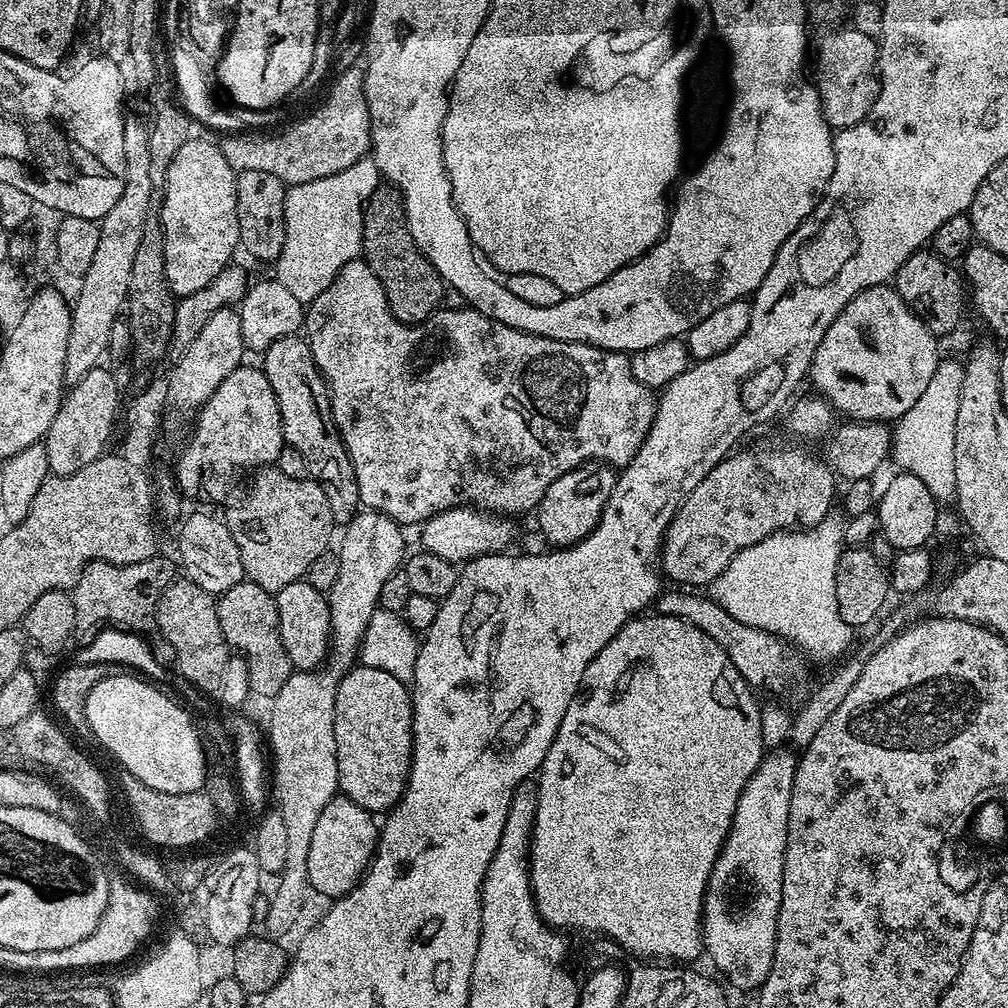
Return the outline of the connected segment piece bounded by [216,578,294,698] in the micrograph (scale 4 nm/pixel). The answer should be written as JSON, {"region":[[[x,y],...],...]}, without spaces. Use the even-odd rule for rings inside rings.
{"region":[[[245,578],[238,586],[230,586],[230,590],[219,593],[216,609],[224,643],[243,656],[246,662],[252,692],[265,698],[276,696],[278,690],[286,686],[294,669],[286,654],[286,646],[282,646],[275,595],[262,590],[262,586],[258,586],[253,580]]]}

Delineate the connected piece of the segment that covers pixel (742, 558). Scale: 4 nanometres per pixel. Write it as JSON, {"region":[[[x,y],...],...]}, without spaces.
{"region":[[[829,514],[814,528],[785,530],[762,538],[762,542],[737,554],[730,566],[726,566],[726,570],[722,570],[722,574],[718,574],[718,578],[712,581],[712,599],[718,602],[718,606],[722,606],[722,610],[726,610],[726,614],[738,618],[738,622],[746,622],[746,626],[761,628],[774,636],[780,636],[805,657],[813,656],[816,660],[828,660],[831,656],[843,657],[849,651],[847,648],[854,636],[853,628],[842,622],[842,614],[838,614],[838,598],[834,594],[838,558],[846,547],[844,527],[836,514]]]}

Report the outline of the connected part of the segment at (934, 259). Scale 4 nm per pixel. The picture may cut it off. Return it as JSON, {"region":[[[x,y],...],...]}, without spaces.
{"region":[[[931,250],[915,252],[896,271],[894,287],[910,310],[937,338],[943,338],[960,324],[960,315],[966,308],[966,281],[955,263],[943,260]]]}

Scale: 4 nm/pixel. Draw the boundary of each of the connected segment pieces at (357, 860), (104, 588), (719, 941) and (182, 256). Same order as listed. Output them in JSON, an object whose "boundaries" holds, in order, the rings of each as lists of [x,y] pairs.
{"boundaries":[[[[337,794],[326,806],[326,810],[322,810],[314,826],[314,839],[310,842],[308,873],[314,890],[330,898],[339,898],[354,890],[376,854],[378,824],[372,820],[375,820],[373,813],[343,794]]],[[[163,554],[133,564],[111,564],[101,560],[90,562],[86,570],[82,570],[82,578],[78,578],[70,590],[76,623],[75,643],[81,645],[90,642],[107,628],[119,628],[121,632],[137,634],[153,631],[156,628],[158,602],[177,575],[177,565],[173,564]]],[[[787,747],[777,748],[769,751],[764,759],[760,761],[758,770],[746,782],[744,793],[738,798],[736,807],[736,817],[732,819],[732,828],[728,831],[728,838],[724,841],[724,849],[716,859],[716,865],[713,866],[710,878],[708,879],[708,888],[704,894],[704,946],[706,956],[716,963],[716,968],[721,972],[719,975],[725,981],[729,980],[736,988],[759,989],[760,985],[766,982],[770,974],[770,966],[774,962],[774,950],[776,949],[776,923],[778,922],[778,910],[782,902],[782,874],[784,873],[784,851],[788,845],[788,819],[790,818],[790,794],[794,786],[794,774],[798,763],[797,753],[788,752]]],[[[195,138],[186,142],[177,154],[174,155],[174,160],[170,162],[168,181],[165,186],[165,200],[160,208],[160,222],[161,230],[164,232],[165,242],[165,262],[166,262],[166,282],[168,289],[172,291],[173,296],[179,298],[182,296],[189,296],[198,290],[202,290],[210,284],[218,276],[220,271],[227,268],[229,264],[233,263],[235,252],[240,248],[240,231],[238,230],[238,210],[236,209],[236,178],[237,172],[230,166],[230,162],[226,162],[226,158],[222,158],[222,150],[219,143],[213,142],[211,144],[208,140],[201,140]]]]}

